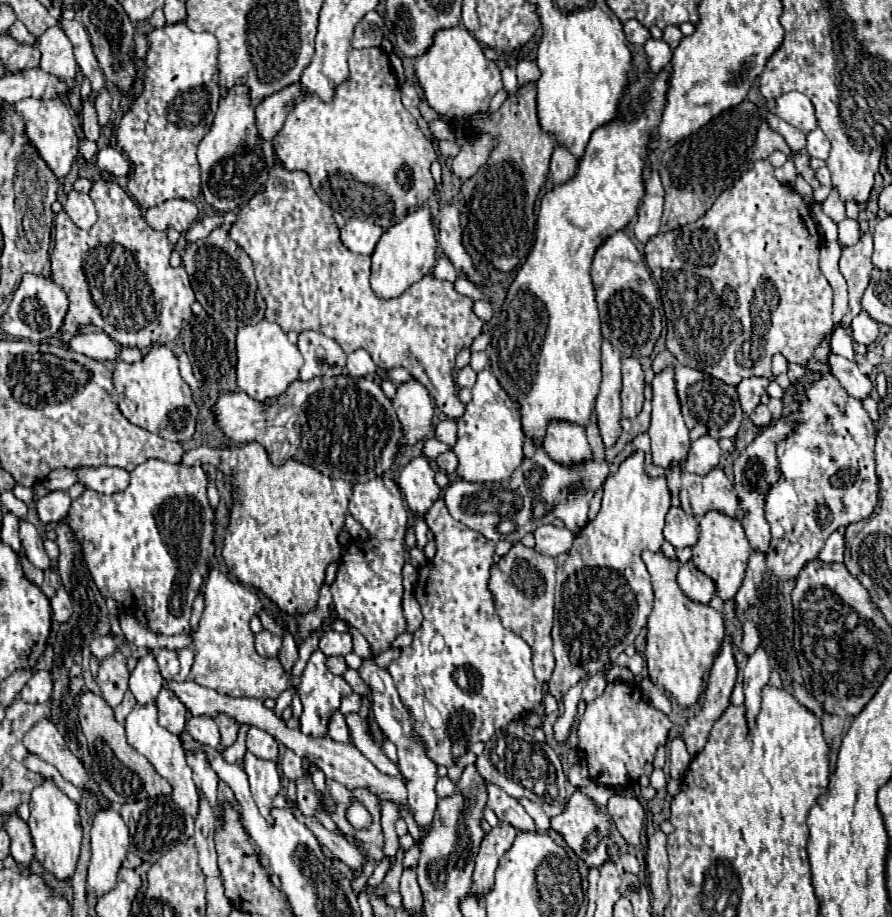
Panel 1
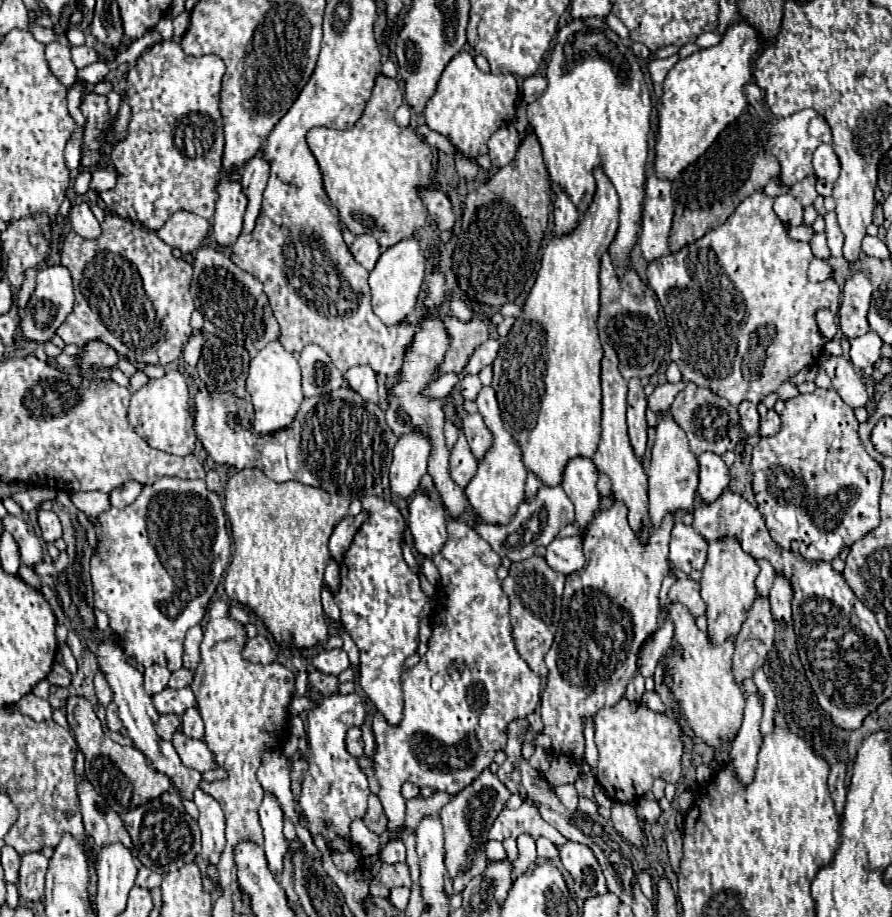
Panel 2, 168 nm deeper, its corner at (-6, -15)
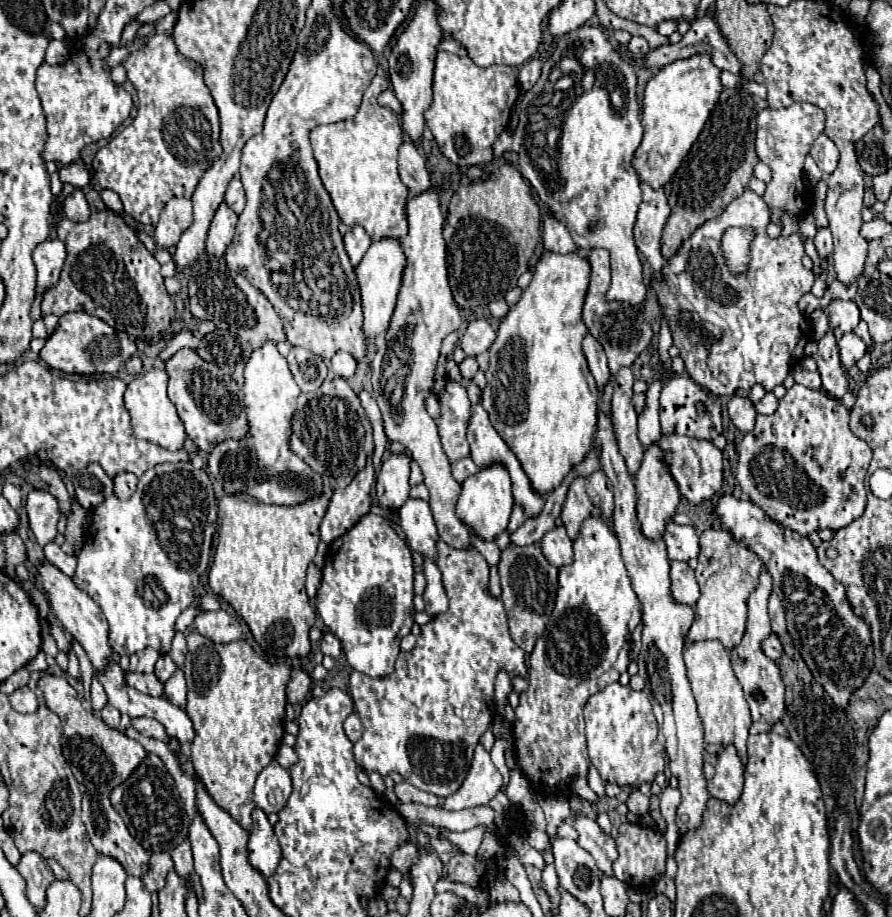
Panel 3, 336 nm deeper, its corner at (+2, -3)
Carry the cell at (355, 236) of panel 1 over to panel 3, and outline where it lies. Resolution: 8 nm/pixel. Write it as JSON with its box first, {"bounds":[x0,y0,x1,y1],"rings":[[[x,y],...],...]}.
{"bounds":[343,226,371,266],"rings":[[[361,226],[349,228],[349,232],[343,236],[343,242],[345,242],[345,252],[347,252],[353,266],[357,266],[361,262],[363,254],[371,246],[371,238]]]}

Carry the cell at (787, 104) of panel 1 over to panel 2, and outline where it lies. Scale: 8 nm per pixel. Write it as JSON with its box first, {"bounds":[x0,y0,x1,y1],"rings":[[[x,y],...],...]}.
{"bounds":[769,108,831,186],"rings":[[[811,108],[795,112],[793,116],[787,116],[787,118],[779,118],[777,122],[771,124],[769,148],[775,154],[775,158],[781,162],[781,178],[787,186],[793,186],[797,180],[813,174],[811,158],[815,148],[823,142],[831,142],[831,128],[825,122],[825,118]]]}

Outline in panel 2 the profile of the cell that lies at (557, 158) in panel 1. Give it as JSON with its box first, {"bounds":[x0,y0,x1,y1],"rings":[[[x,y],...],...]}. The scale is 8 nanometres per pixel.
{"bounds":[555,190,579,234],"rings":[[[565,190],[555,192],[555,234],[567,234],[577,226],[579,208],[569,200]]]}

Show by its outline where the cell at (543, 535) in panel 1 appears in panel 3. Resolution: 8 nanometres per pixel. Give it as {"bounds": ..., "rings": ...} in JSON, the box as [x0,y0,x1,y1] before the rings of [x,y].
{"bounds":[541,526,573,568],"rings":[[[563,526],[553,528],[551,532],[547,532],[547,534],[543,536],[541,548],[543,548],[545,558],[547,558],[553,566],[557,566],[557,568],[561,568],[561,566],[573,562],[571,540],[569,540],[569,536],[567,536],[567,532],[565,532]]]}

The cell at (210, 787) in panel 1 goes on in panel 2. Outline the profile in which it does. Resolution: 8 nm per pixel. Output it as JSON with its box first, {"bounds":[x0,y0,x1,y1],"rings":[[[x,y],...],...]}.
{"bounds":[193,788,225,864],"rings":[[[201,788],[195,790],[193,800],[201,812],[201,816],[197,820],[201,834],[203,834],[201,854],[207,862],[217,864],[219,854],[223,852],[223,846],[225,846],[225,812],[221,812],[221,804],[217,800],[213,800],[213,796],[209,796]]]}

